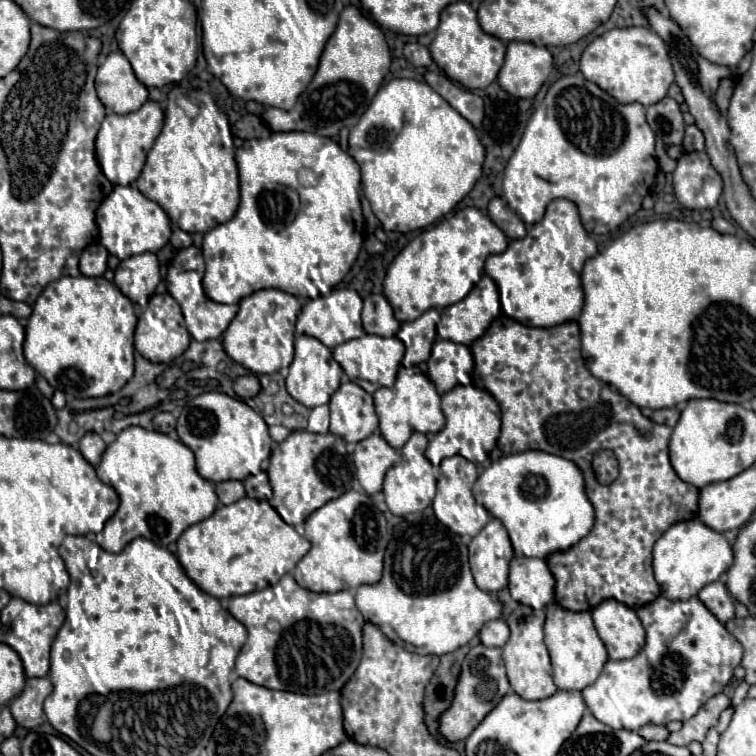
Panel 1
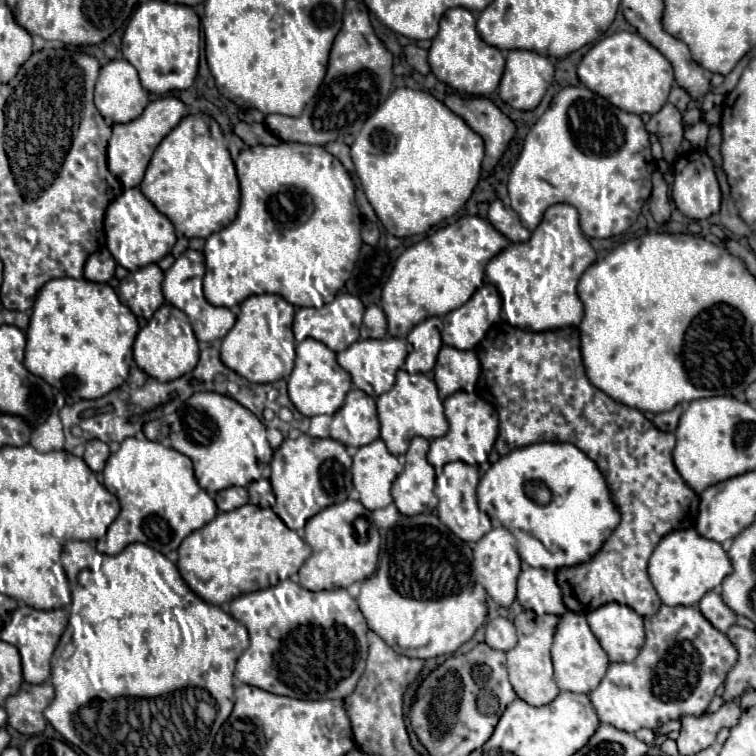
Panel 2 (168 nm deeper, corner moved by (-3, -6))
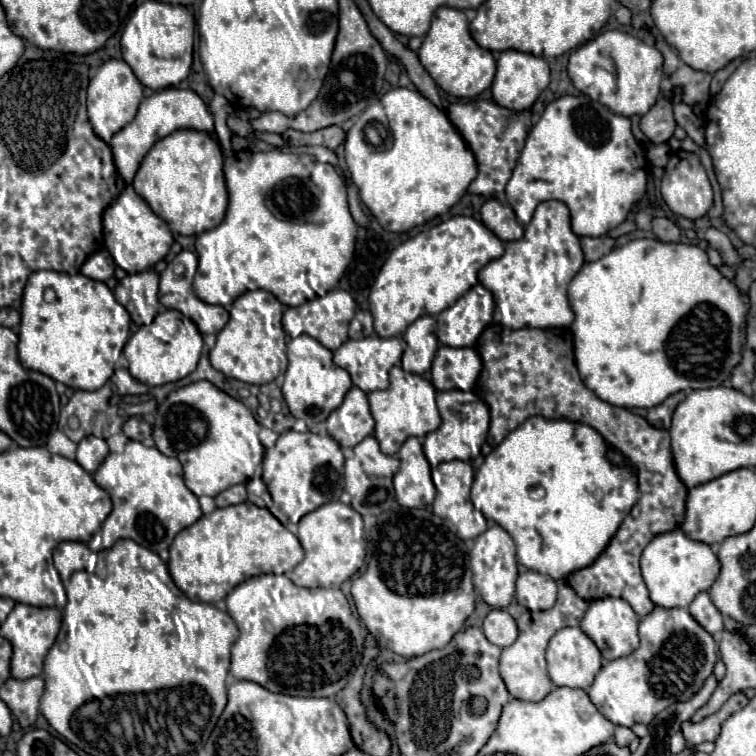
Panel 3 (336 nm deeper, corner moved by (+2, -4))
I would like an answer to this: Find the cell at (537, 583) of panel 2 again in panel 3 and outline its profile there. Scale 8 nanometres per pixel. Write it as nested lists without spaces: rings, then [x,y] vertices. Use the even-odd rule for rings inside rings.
[[[525,570],[517,578],[517,602],[531,612],[549,610],[557,600],[557,582],[551,576]]]

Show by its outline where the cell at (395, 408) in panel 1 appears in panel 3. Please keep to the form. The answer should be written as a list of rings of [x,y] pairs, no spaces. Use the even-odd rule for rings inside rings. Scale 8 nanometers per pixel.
[[[395,366],[389,372],[387,390],[369,394],[369,404],[371,404],[371,414],[375,418],[375,438],[379,440],[383,452],[387,452],[387,454],[397,454],[401,444],[409,436],[423,438],[429,432],[437,430],[441,424],[441,416],[439,416],[437,404],[435,404],[433,384],[419,374],[403,372],[399,366]]]

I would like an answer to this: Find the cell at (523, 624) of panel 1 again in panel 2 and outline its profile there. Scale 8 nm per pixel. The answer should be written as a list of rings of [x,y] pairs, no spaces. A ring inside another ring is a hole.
[[[524,610],[514,620],[518,630],[518,644],[508,652],[508,676],[518,698],[522,698],[532,706],[544,706],[552,702],[560,692],[554,682],[552,660],[550,660],[550,646],[552,646],[552,638],[558,622],[560,622],[560,616],[552,616],[552,614],[538,616],[532,610]]]

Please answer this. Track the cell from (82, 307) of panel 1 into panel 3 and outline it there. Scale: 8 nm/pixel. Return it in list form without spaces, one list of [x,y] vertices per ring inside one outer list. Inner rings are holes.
[[[53,270],[33,272],[27,280],[23,292],[23,306],[21,306],[21,326],[18,330],[18,357],[27,370],[41,372],[55,382],[61,382],[75,390],[99,390],[115,372],[115,362],[119,360],[123,346],[129,338],[129,324],[131,318],[127,310],[115,300],[113,292],[97,280],[91,280],[83,274],[63,274]],[[51,288],[55,292],[53,302],[43,300],[43,292]]]

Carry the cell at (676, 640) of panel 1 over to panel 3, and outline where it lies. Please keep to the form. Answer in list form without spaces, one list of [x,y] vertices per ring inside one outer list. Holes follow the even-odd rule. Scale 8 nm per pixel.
[[[655,608],[651,614],[647,614],[639,622],[639,638],[641,644],[635,652],[629,656],[611,660],[603,664],[599,674],[595,676],[589,698],[595,704],[595,708],[613,724],[617,726],[633,726],[633,724],[649,724],[659,712],[663,712],[667,706],[675,702],[687,702],[693,694],[697,694],[703,686],[703,682],[713,674],[713,666],[719,660],[717,644],[713,636],[701,628],[701,624],[685,610],[685,608]]]

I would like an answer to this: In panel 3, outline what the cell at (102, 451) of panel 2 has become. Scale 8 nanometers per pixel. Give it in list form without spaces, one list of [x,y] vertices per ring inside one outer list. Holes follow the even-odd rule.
[[[87,436],[77,444],[77,462],[91,474],[99,468],[99,464],[105,460],[107,454],[109,454],[109,448],[103,438]]]

